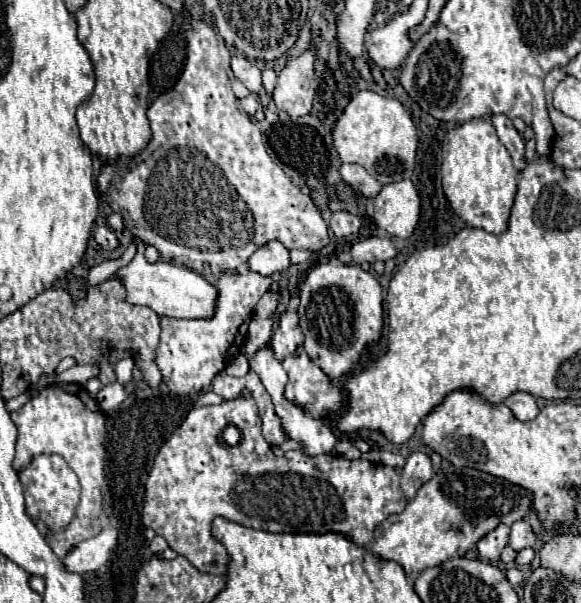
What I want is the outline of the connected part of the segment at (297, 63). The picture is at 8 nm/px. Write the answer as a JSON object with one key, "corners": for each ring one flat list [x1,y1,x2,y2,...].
{"corners":[[309,47,301,57,291,59,277,77,277,89,273,93,275,105,291,117,307,115,315,97,315,47]]}

